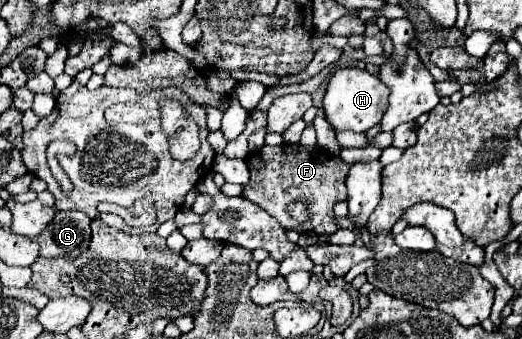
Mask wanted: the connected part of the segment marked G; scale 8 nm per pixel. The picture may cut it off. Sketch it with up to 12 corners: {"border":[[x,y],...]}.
{"border":[[56,212],[34,240],[42,258],[74,260],[88,250],[90,218]]}

